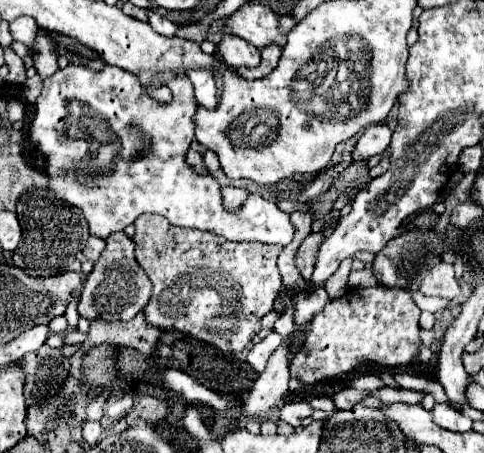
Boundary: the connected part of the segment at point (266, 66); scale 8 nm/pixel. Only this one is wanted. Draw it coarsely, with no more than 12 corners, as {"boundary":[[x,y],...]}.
{"boundary":[[280,47],[262,49],[262,63],[254,69],[238,69],[240,77],[252,81],[268,75],[280,59]]}

